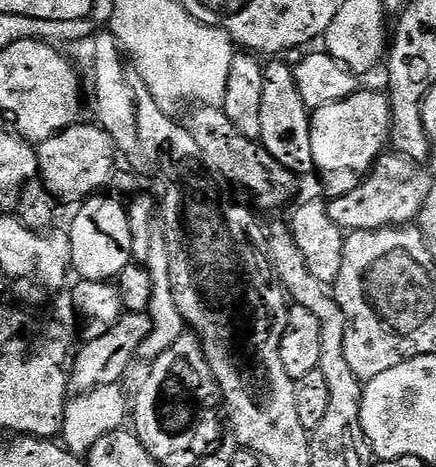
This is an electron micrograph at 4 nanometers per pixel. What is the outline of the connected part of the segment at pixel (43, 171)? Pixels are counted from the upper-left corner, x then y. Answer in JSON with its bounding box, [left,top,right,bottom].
[38,122,117,205]

